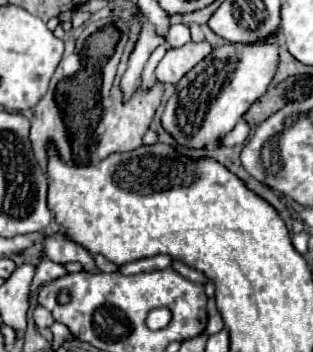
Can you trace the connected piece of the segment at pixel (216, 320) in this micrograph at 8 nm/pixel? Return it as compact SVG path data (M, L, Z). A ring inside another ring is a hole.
M213 300L207 304L207 312L209 312L209 324L205 328L205 334L211 336L211 334L217 334L223 328L223 320L221 320L221 314L219 314L219 310L217 310Z

